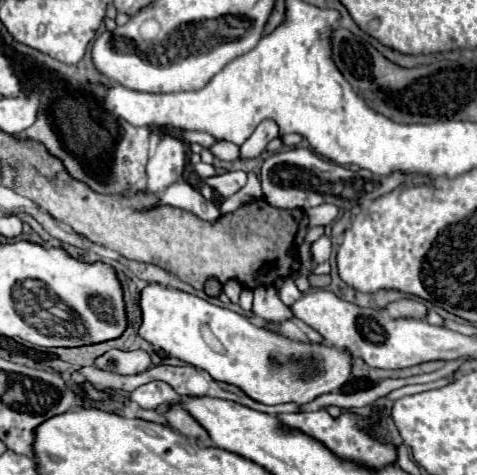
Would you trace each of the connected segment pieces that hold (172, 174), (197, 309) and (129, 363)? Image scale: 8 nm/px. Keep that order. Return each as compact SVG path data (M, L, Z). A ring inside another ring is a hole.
M162 136L156 146L156 152L150 156L146 166L148 186L144 192L154 194L178 182L182 178L184 164L186 164L186 148L182 140L174 136Z
M148 284L142 290L140 306L140 336L148 344L164 350L172 358L208 372L216 382L240 388L242 392L246 392L246 396L260 404L274 406L294 402L298 406L304 406L322 394L340 390L350 380L352 358L346 350L328 344L302 344L290 340L284 334L256 326L244 314L210 304L208 300L194 294L162 284ZM310 358L314 360L314 364L318 364L320 376L316 374L312 378L302 378L300 362L306 362Z
M110 350L96 360L96 366L116 374L140 374L152 366L152 358L144 350Z

